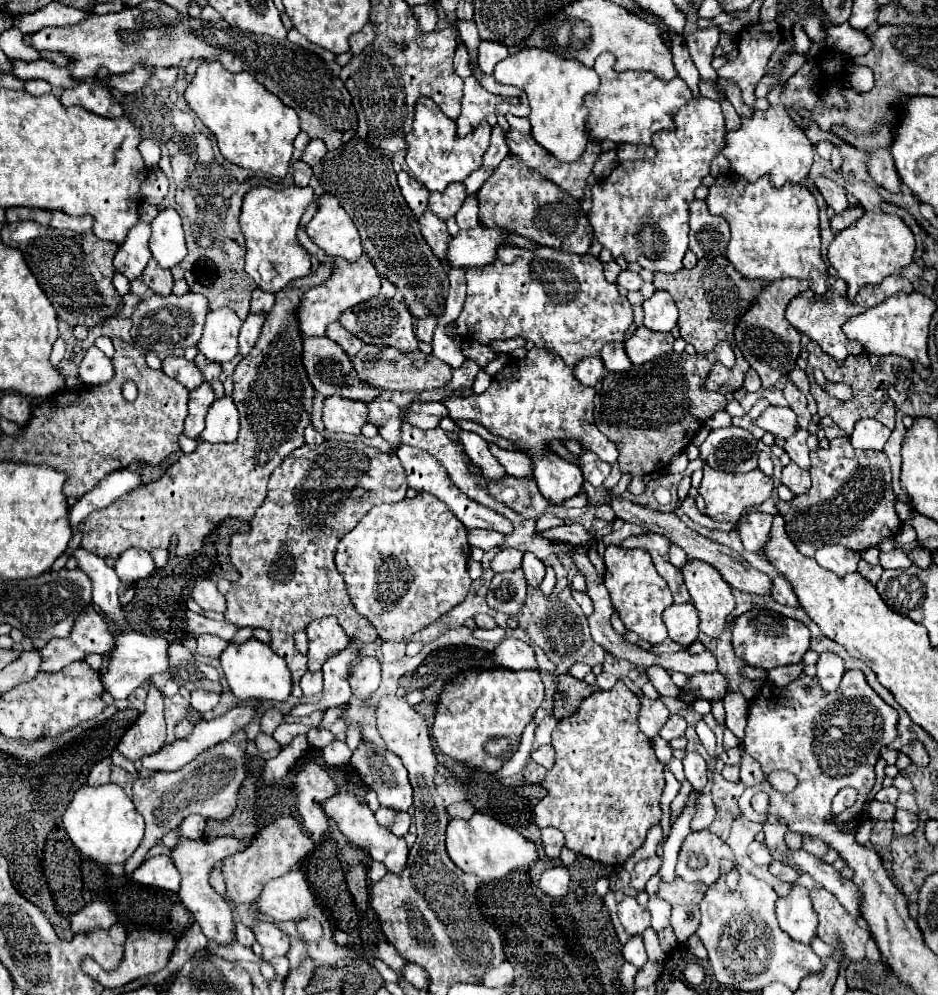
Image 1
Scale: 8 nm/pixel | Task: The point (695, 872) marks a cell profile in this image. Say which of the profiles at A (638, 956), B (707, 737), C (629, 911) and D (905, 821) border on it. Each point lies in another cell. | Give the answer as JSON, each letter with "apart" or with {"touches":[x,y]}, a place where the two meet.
{"A":"apart","B":"apart","C":"apart","D":"apart"}

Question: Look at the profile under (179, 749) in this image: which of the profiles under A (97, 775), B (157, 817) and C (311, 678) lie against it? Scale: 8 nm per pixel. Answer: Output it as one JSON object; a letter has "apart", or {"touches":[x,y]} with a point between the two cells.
{"A":"apart","B":{"touches":[199,753]},"C":"apart"}

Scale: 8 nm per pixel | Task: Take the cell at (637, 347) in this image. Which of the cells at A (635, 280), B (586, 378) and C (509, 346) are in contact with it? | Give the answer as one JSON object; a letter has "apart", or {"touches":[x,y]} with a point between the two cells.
{"A":"apart","B":"apart","C":"apart"}

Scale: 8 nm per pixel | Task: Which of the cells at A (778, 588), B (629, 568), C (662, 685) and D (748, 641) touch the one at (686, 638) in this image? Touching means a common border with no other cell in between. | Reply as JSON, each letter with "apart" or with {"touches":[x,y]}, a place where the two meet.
{"A":"apart","B":{"touches":[664,622]},"C":"apart","D":"apart"}

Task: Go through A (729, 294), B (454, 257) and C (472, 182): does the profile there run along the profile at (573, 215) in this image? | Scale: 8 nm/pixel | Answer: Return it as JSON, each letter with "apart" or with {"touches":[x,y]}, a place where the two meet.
{"A":"apart","B":{"touches":[494,226]},"C":{"touches":[485,181]}}

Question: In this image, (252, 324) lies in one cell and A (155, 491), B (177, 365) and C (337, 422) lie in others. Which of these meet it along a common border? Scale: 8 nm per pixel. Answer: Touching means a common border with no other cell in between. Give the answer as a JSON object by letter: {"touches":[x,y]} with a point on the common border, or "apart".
{"A":{"touches":[258,337]},"B":"apart","C":"apart"}

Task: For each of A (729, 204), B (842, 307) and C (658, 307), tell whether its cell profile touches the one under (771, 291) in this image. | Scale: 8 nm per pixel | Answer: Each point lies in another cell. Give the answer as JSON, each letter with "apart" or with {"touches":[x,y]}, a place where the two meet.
{"A":{"touches":[782,278]},"B":{"touches":[787,319]},"C":"apart"}

